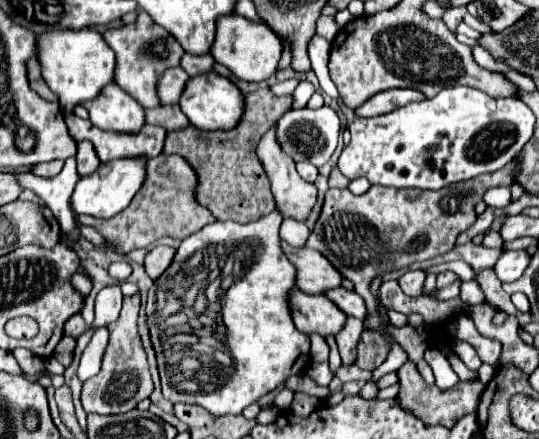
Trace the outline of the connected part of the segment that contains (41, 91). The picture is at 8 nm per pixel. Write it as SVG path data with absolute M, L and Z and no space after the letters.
M29 58L27 62L27 70L29 70L29 86L45 100L49 102L57 102L57 96L53 96L51 88L47 88L45 80L41 80L41 64L37 64L37 58Z

